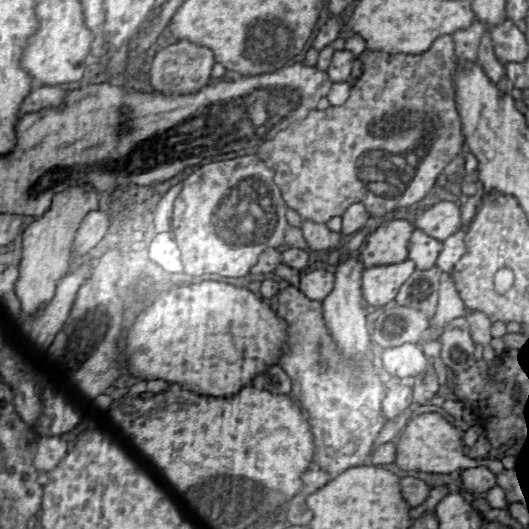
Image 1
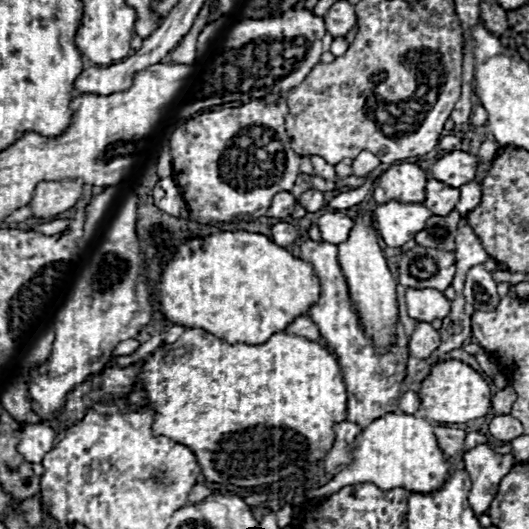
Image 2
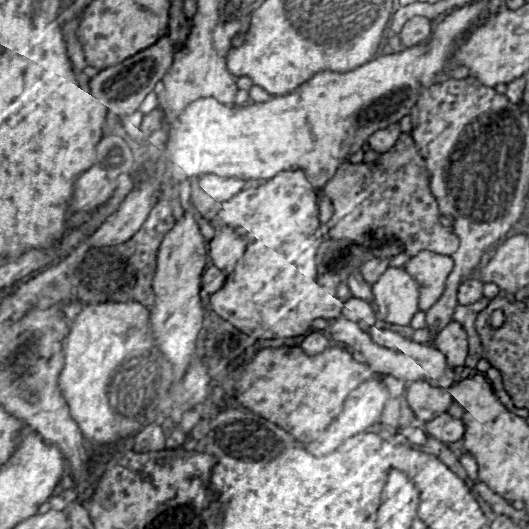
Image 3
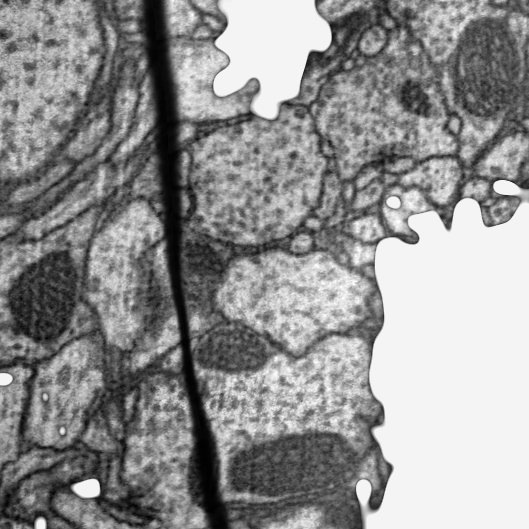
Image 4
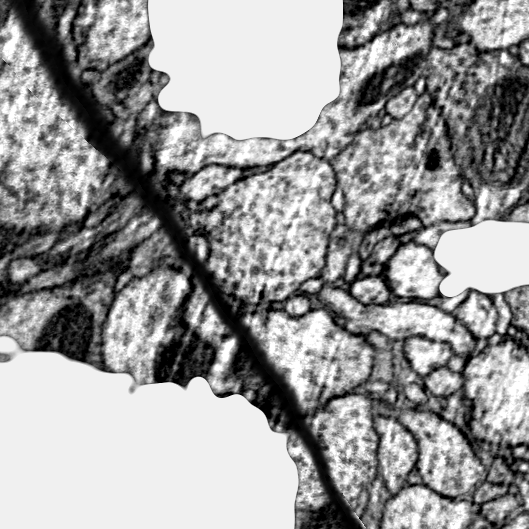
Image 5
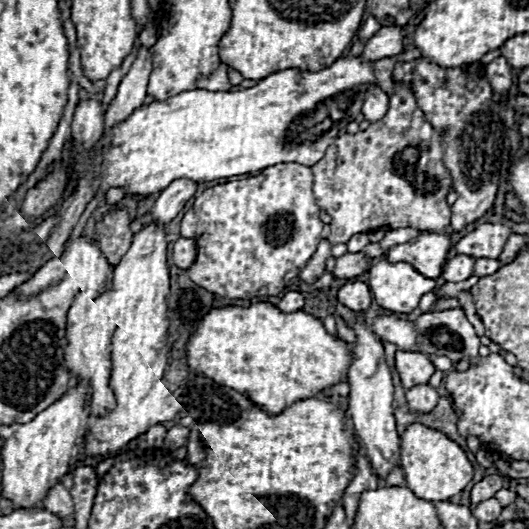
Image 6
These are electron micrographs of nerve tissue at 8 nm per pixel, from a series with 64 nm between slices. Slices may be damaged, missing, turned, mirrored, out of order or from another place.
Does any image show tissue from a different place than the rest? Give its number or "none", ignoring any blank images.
none

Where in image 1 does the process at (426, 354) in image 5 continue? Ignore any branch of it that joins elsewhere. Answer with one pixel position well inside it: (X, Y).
(408, 360)

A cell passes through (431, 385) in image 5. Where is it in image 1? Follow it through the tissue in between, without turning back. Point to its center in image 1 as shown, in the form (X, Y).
(399, 399)

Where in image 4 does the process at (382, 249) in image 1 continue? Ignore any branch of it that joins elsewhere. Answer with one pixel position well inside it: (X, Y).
(440, 178)

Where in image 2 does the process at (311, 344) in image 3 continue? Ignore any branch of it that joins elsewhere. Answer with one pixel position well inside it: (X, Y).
(284, 234)

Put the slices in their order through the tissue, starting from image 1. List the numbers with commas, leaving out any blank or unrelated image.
1, 2, 6, 4, 5, 3

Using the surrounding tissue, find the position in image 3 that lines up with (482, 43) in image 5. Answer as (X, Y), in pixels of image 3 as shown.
(468, 78)

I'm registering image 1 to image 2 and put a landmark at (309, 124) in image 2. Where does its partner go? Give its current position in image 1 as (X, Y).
(303, 178)

